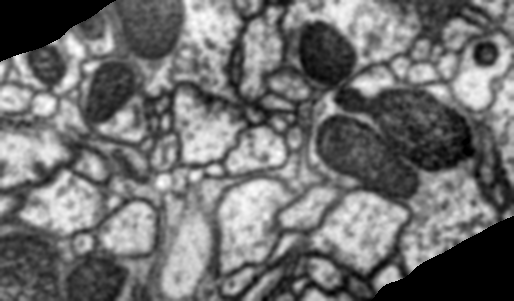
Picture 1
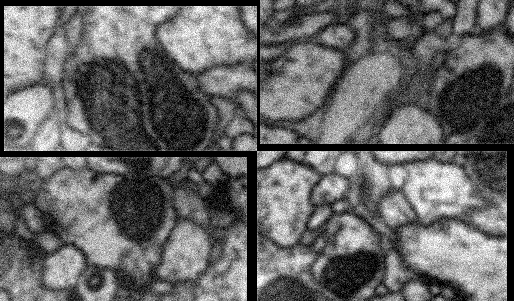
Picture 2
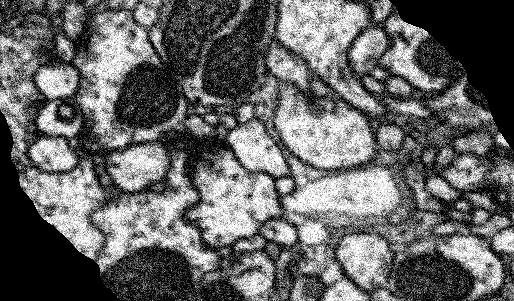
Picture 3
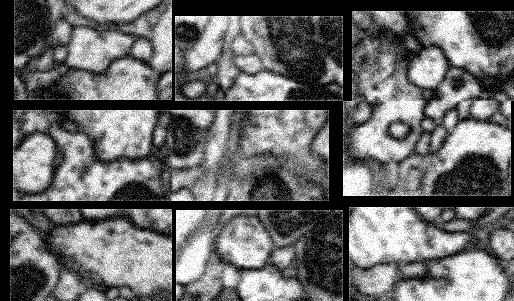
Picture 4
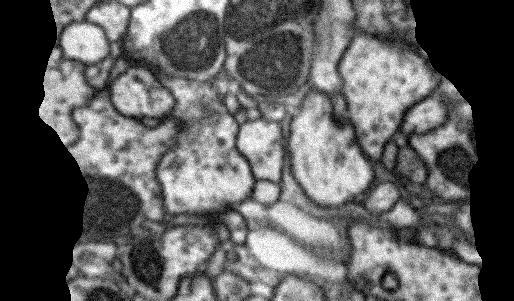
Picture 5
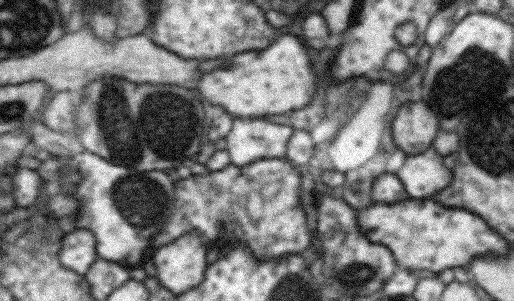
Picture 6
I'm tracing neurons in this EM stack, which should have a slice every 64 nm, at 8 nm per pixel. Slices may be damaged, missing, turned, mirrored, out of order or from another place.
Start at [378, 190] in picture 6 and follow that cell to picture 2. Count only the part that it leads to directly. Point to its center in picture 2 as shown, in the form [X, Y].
[395, 210]

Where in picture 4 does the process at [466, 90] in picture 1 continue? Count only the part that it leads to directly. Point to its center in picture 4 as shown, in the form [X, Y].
[182, 22]

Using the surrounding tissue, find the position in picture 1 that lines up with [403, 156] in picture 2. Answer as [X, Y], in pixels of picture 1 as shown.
[119, 219]

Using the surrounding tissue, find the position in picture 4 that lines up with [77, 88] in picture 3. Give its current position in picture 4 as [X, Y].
[445, 59]

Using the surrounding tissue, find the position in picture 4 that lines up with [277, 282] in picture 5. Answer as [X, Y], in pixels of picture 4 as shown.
[223, 257]

